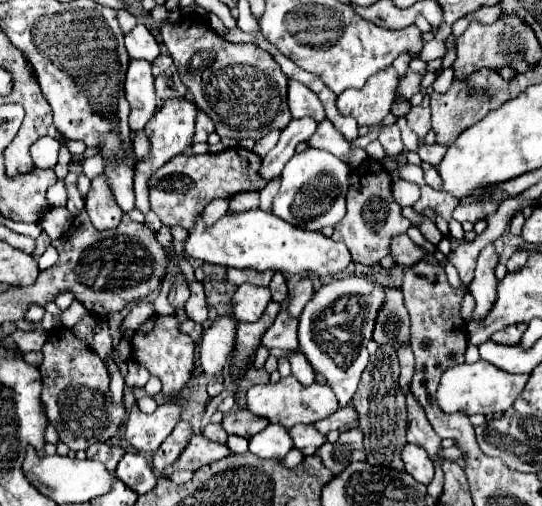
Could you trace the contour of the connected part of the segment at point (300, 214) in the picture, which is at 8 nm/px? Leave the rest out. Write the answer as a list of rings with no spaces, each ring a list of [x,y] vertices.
[[[307,147],[295,153],[281,173],[281,187],[273,201],[273,213],[297,227],[321,231],[327,225],[337,225],[345,215],[345,191],[349,191],[351,167],[329,151]]]

